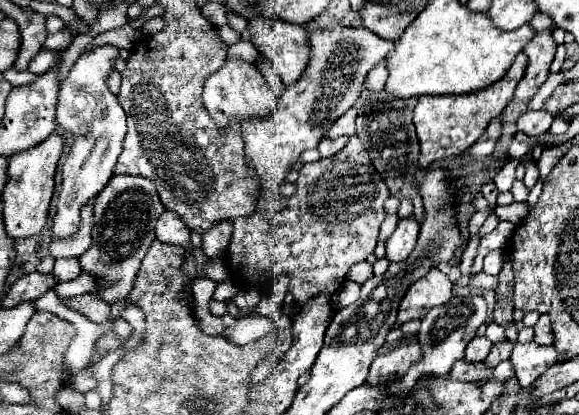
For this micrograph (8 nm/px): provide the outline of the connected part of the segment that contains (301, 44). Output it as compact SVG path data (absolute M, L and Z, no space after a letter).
M253 18L249 20L251 26L251 34L249 40L255 44L255 48L265 54L279 70L283 84L293 84L297 82L305 72L307 64L309 64L309 56L311 56L311 48L309 48L309 32L305 26L295 26L295 24L285 24L279 20L271 20L271 18Z

